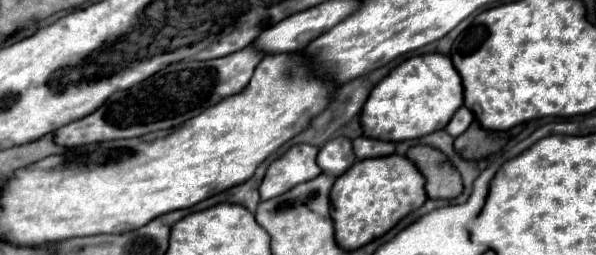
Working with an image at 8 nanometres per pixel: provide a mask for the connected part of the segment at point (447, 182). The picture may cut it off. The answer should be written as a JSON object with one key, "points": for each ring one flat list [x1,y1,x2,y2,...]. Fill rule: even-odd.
{"points":[[414,145,408,149,406,157,412,159,414,165,420,169,420,173,426,177,426,193,430,199,454,199,462,193,462,177,442,151,428,145]]}

